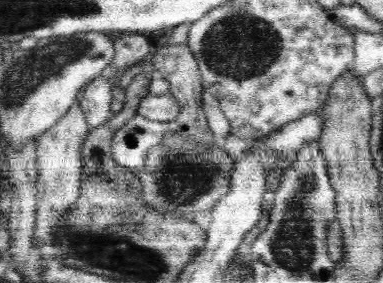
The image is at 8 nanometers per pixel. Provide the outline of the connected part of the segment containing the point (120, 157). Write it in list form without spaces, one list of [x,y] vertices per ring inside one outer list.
[[[136,114],[125,127],[115,133],[115,137],[111,140],[111,153],[114,160],[119,166],[129,168],[137,175],[138,171],[144,166],[144,159],[147,152],[154,148],[169,131],[174,128],[171,122],[150,121],[139,114]]]

